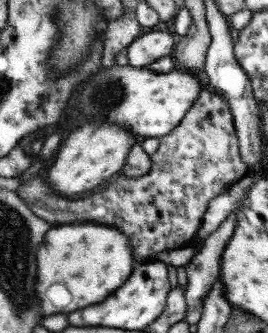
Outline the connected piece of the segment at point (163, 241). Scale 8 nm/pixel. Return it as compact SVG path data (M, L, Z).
M207 85L181 124L159 140L149 174L139 178L123 174L85 199L72 201L51 193L47 180L39 175L16 188L16 193L25 198L37 216L54 225L97 221L122 228L129 236L137 264L151 263L158 252L191 246L200 235L204 214L212 200L250 172L240 153L232 108L227 99Z

